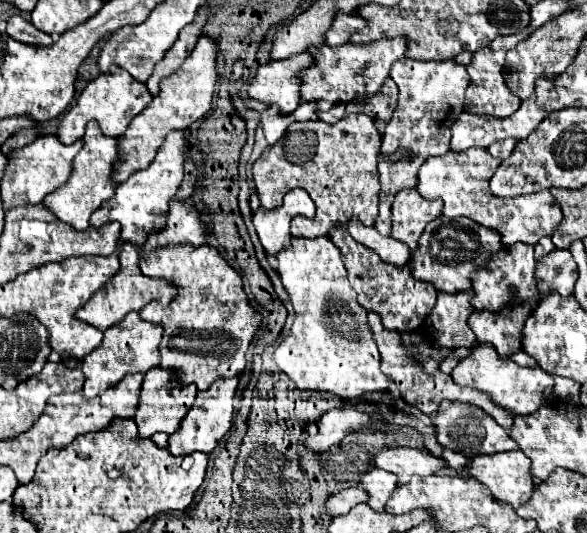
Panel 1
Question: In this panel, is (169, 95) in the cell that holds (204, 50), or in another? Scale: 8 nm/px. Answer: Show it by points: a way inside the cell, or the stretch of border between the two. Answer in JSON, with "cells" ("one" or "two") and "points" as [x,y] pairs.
{"cells":"one","points":[[194,79]]}

